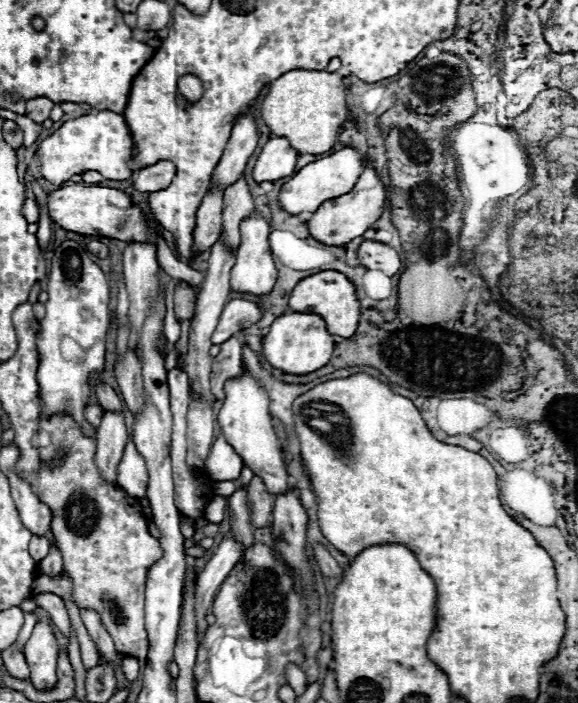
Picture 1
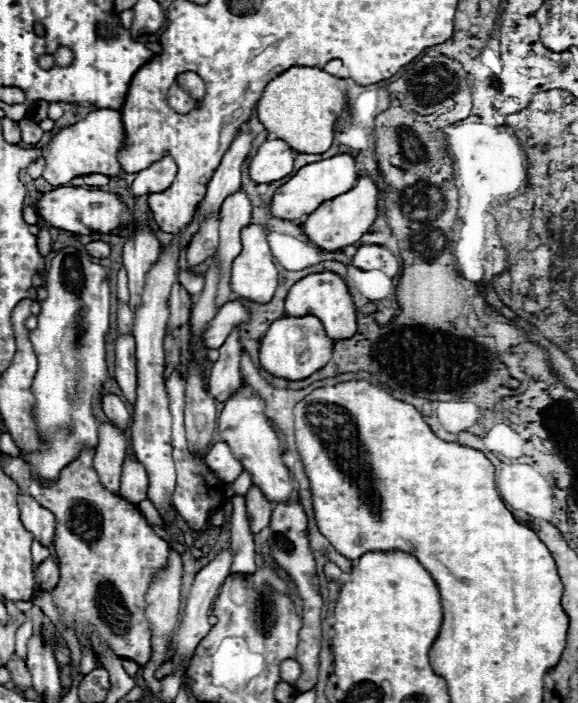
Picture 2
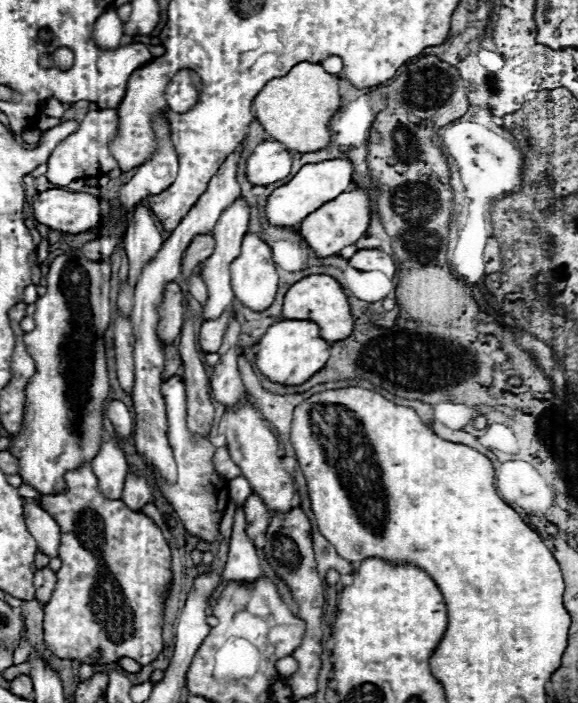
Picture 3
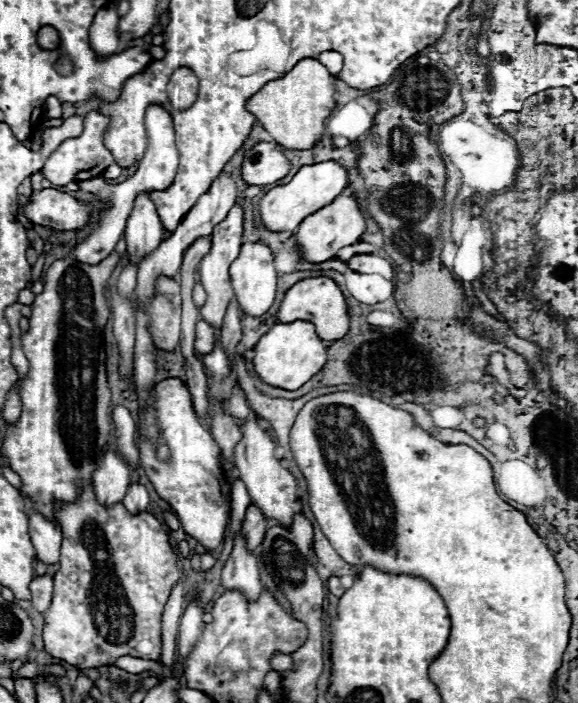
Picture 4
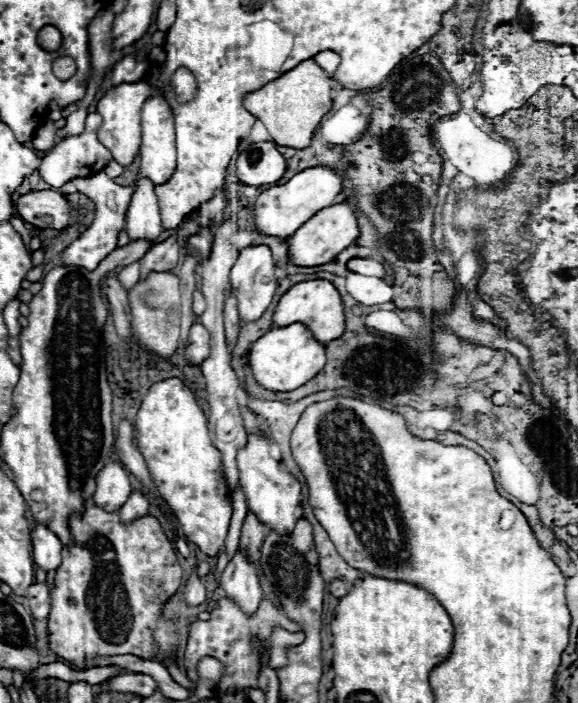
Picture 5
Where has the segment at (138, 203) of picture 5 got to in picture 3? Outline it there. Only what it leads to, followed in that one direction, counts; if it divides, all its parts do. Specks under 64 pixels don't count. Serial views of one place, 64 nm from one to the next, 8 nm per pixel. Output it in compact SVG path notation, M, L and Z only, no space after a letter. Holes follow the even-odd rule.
M140 202L124 234L124 248L128 254L128 262L130 262L130 282L132 284L136 284L140 270L144 268L148 260L156 256L162 242L164 240L156 224L154 212L150 210L150 206L144 206Z

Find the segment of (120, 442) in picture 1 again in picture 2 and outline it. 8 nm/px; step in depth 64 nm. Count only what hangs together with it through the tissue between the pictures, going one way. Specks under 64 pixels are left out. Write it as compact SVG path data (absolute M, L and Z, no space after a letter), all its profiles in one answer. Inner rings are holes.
M112 422L100 424L98 434L100 434L100 440L98 440L96 454L94 454L94 468L100 476L102 486L108 492L118 494L120 474L122 474L122 466L126 460L126 436Z

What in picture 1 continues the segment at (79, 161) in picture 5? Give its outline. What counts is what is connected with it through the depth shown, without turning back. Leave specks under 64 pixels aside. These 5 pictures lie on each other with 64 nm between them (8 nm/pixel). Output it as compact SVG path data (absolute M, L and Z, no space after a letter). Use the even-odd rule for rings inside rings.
M100 110L96 114L64 122L62 128L40 142L36 152L36 156L40 158L42 176L56 186L64 186L72 176L84 174L88 170L96 170L108 180L126 180L132 176L132 170L128 168L128 160L132 154L134 142L124 116L110 110Z

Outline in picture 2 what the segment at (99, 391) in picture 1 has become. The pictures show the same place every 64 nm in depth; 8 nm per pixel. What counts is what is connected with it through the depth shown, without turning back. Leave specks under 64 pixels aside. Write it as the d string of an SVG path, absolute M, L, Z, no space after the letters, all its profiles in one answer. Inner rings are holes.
M108 394L102 398L102 408L104 408L104 414L108 416L110 422L116 422L116 426L120 426L120 430L126 430L128 428L128 422L130 422L130 414L124 406L124 402L114 396L114 394Z

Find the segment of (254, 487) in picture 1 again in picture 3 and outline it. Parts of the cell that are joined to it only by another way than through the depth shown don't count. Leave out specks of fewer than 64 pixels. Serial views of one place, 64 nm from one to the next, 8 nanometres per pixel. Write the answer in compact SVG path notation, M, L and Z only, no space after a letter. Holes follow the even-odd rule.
M250 496L244 504L244 514L246 514L246 522L248 522L248 538L252 538L252 542L266 532L268 524L270 524L270 512L268 508L262 504L262 500L258 496Z

